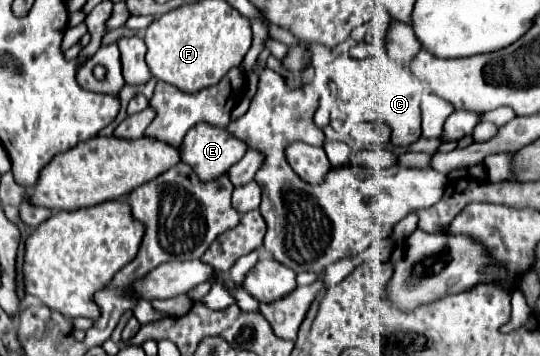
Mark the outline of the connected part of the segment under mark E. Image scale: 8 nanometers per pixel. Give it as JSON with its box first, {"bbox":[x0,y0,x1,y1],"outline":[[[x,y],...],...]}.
{"bbox":[179,127,247,183],"outline":[[[193,127],[183,143],[179,145],[179,153],[181,153],[181,163],[187,163],[195,175],[199,177],[201,183],[207,183],[207,181],[215,181],[219,179],[221,175],[225,175],[229,171],[231,165],[235,165],[247,151],[247,145],[239,139],[233,139],[227,129],[223,131],[215,131],[215,127]]]}

